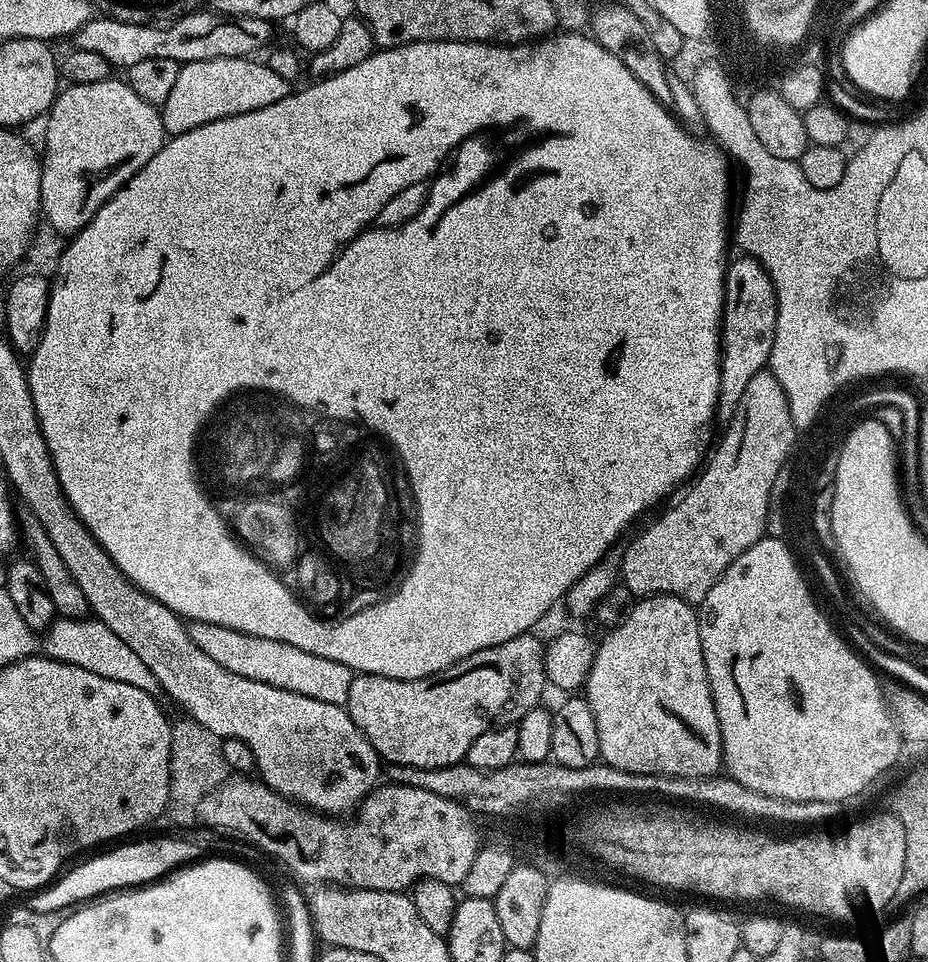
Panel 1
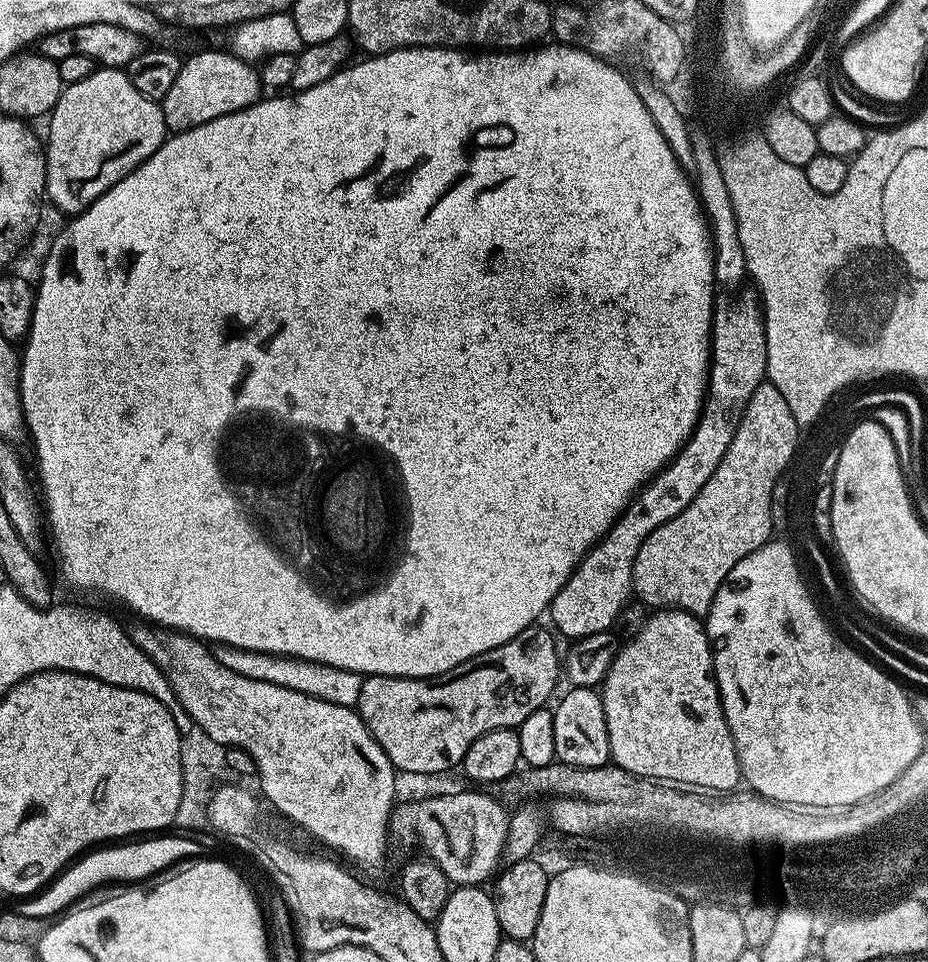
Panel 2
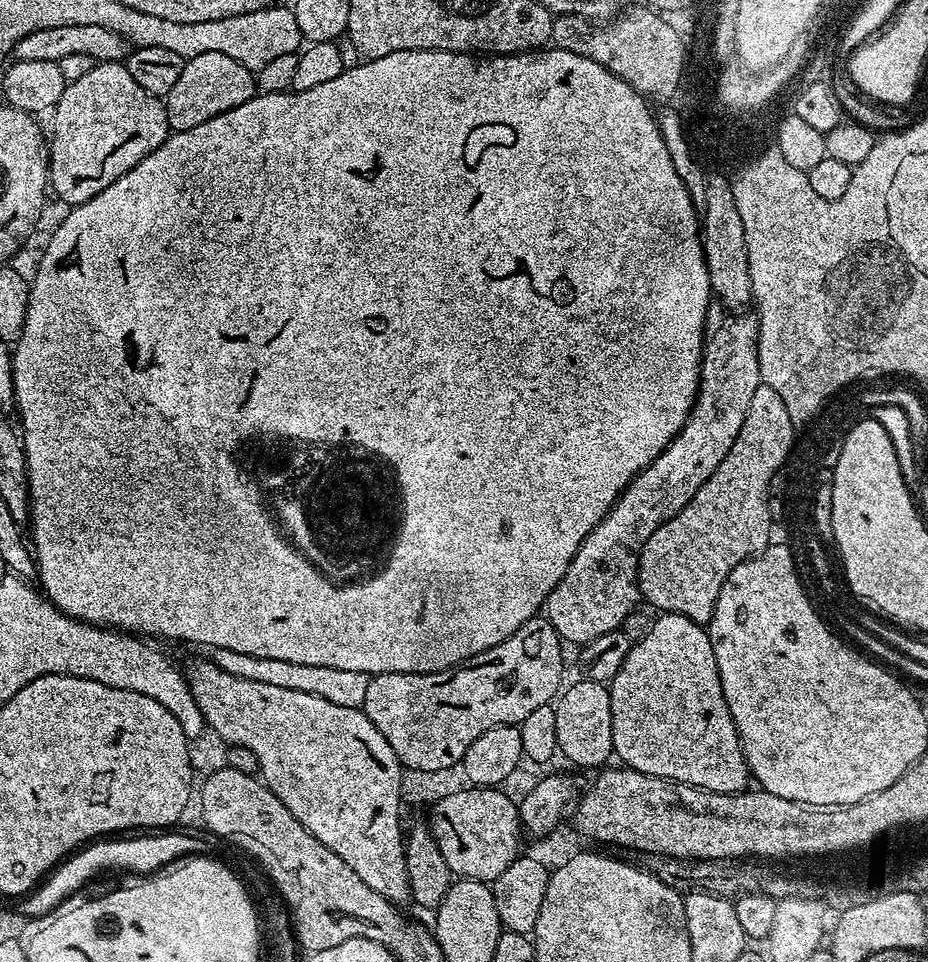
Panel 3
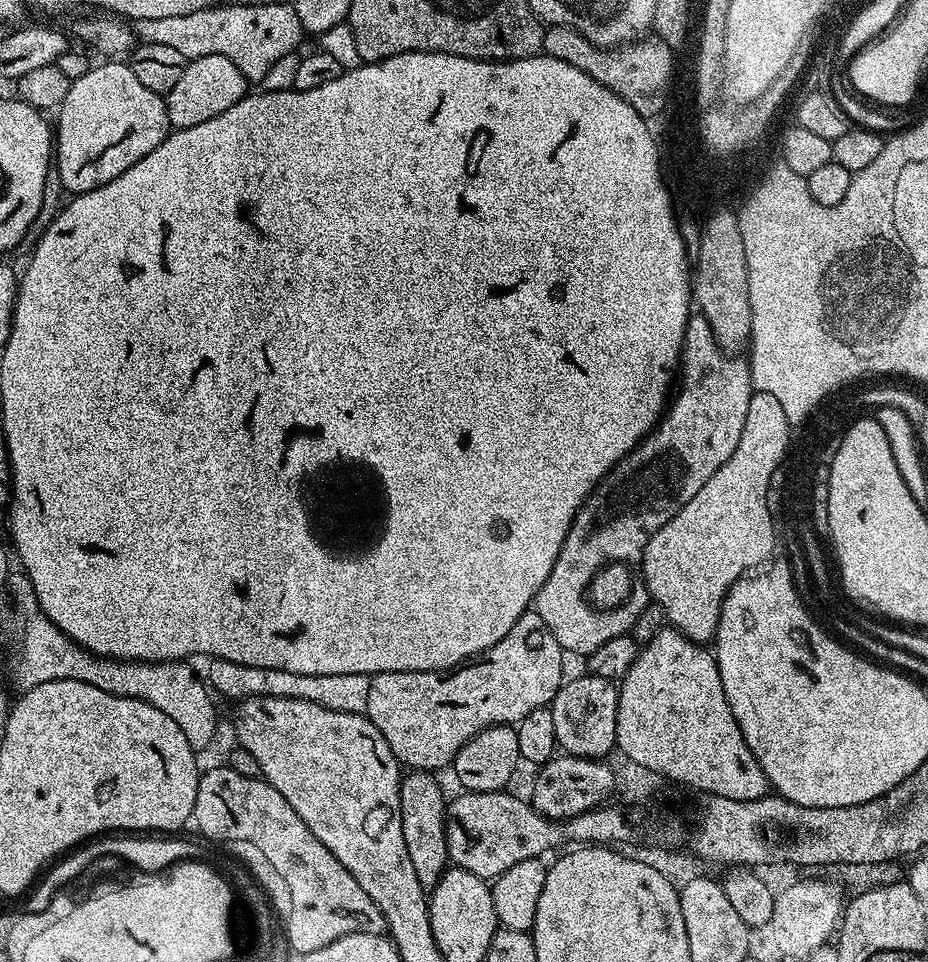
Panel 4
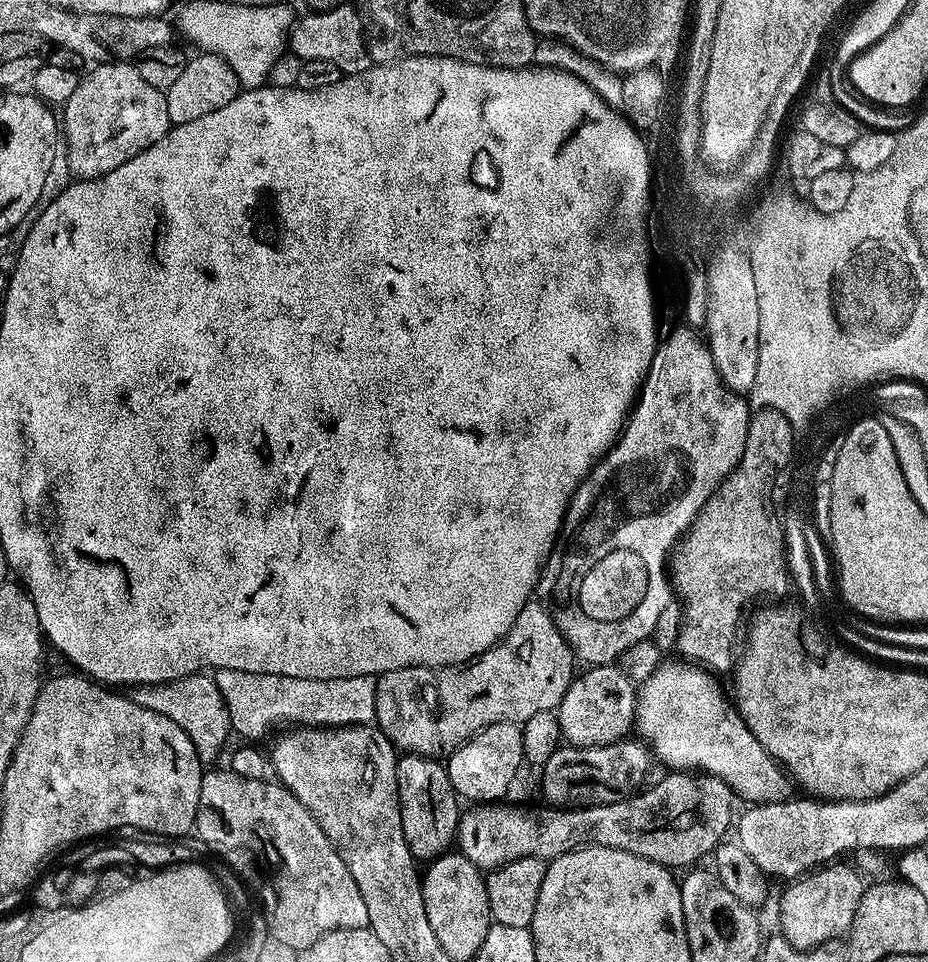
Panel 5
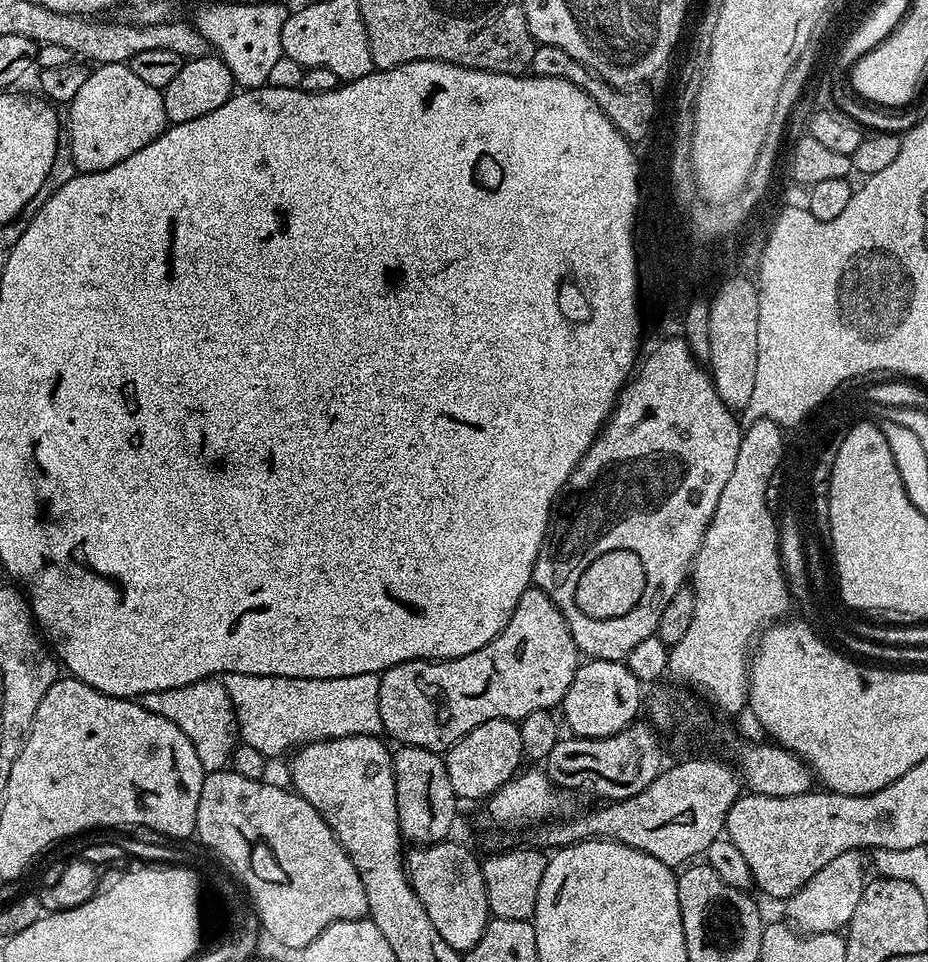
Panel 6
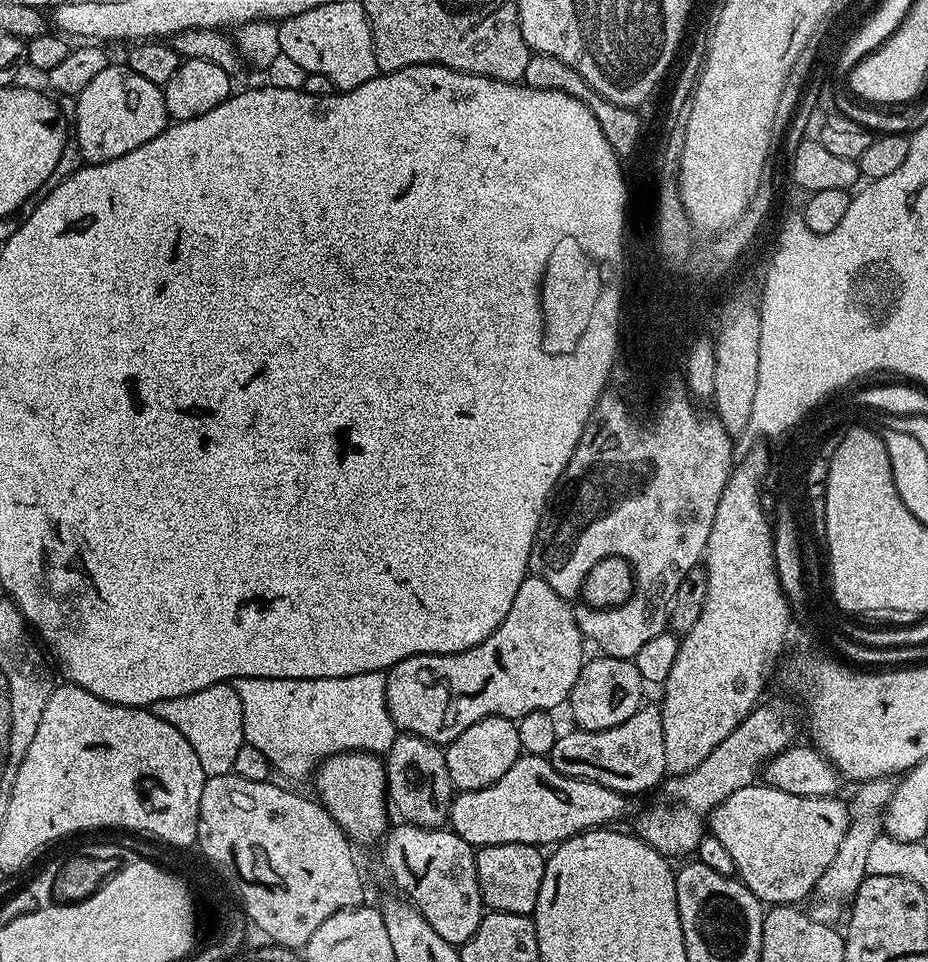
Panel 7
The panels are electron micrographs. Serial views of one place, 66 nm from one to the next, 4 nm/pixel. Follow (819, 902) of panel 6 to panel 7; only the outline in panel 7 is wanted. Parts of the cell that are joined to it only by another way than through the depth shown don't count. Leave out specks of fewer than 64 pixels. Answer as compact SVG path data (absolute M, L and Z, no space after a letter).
M886 778L861 781L855 788L857 790L848 802L849 822L842 843L838 846L838 854L823 871L814 889L817 897L830 902L840 901L844 894L848 898L856 895L858 886L867 875L866 857L871 843L882 834L884 811L894 790L893 783Z

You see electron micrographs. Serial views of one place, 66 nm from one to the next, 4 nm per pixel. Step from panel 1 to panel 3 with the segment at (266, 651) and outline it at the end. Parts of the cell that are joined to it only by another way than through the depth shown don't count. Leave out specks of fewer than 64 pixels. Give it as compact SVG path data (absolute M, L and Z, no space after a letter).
M225 648L211 649L210 659L226 674L238 678L248 678L250 682L266 682L270 686L286 686L286 690L302 690L306 694L318 694L318 698L326 698L326 702L334 702L334 706L350 706L363 709L366 698L366 686L369 673L358 670L334 670L334 666L302 666L294 662L278 662L270 658L254 658L250 654L238 654Z

